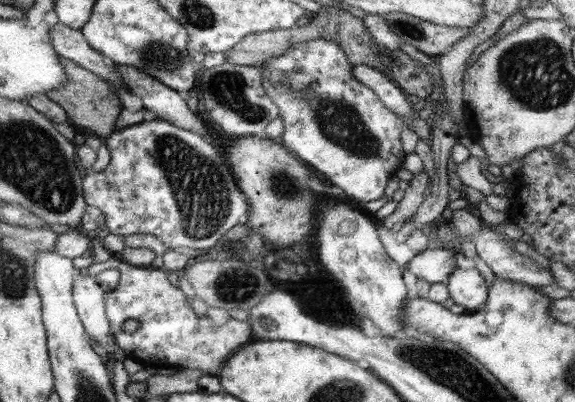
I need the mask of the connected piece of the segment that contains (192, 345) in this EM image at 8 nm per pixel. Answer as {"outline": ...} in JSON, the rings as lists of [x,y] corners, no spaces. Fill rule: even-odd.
{"outline":[[[111,256],[105,262],[94,263],[84,272],[95,276],[107,269],[120,272],[119,284],[106,298],[106,316],[111,324],[113,338],[129,358],[144,366],[157,369],[179,368],[203,370],[206,375],[217,376],[224,361],[240,347],[253,340],[253,328],[248,321],[229,319],[223,325],[214,326],[208,315],[197,316],[193,308],[187,306],[185,292],[167,280],[163,269],[139,267]],[[126,320],[137,320],[139,327],[134,332],[125,332],[121,325]]]}

